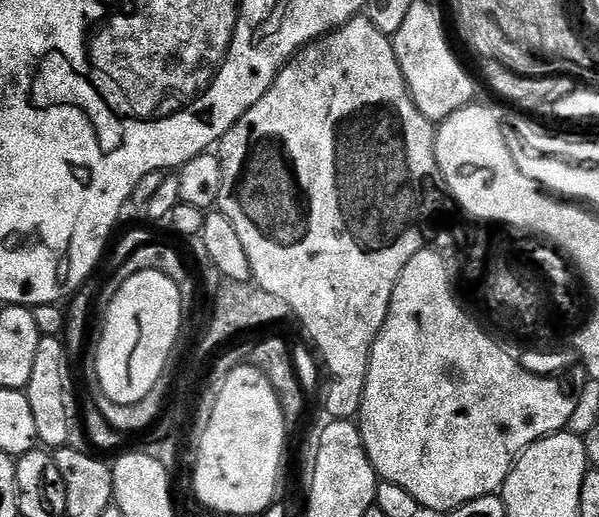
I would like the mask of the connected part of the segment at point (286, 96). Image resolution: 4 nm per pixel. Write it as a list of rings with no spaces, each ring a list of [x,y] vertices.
[[[359,16],[302,47],[274,77],[274,83],[268,88],[268,92],[264,92],[264,96],[260,96],[260,100],[256,100],[256,104],[248,108],[244,116],[240,116],[240,120],[220,143],[222,183],[217,209],[228,216],[228,220],[232,220],[232,228],[236,228],[236,233],[244,243],[253,285],[259,286],[264,292],[272,292],[272,296],[280,296],[280,300],[288,304],[291,315],[295,319],[298,317],[303,328],[310,333],[310,338],[326,365],[326,374],[330,377],[330,383],[326,386],[326,410],[331,419],[354,420],[359,417],[372,348],[380,328],[386,322],[392,292],[408,260],[412,260],[412,256],[416,256],[416,252],[427,245],[426,229],[436,225],[438,218],[444,217],[449,210],[451,213],[452,199],[436,164],[435,133],[435,123],[423,116],[420,108],[416,108],[414,98],[406,87],[391,35],[380,32],[380,28],[376,28],[369,17]]]

